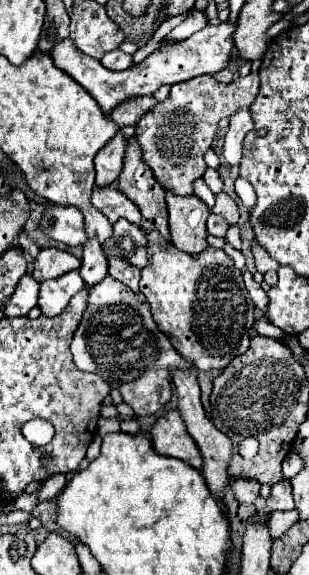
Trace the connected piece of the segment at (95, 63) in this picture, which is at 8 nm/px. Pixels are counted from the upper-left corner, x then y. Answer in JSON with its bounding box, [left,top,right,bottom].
[50,23,234,115]

